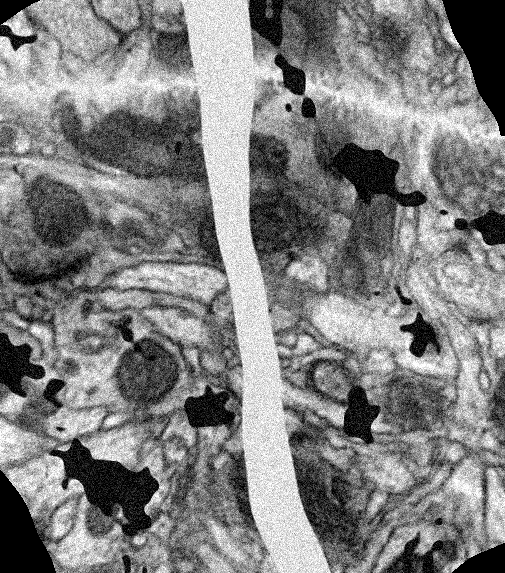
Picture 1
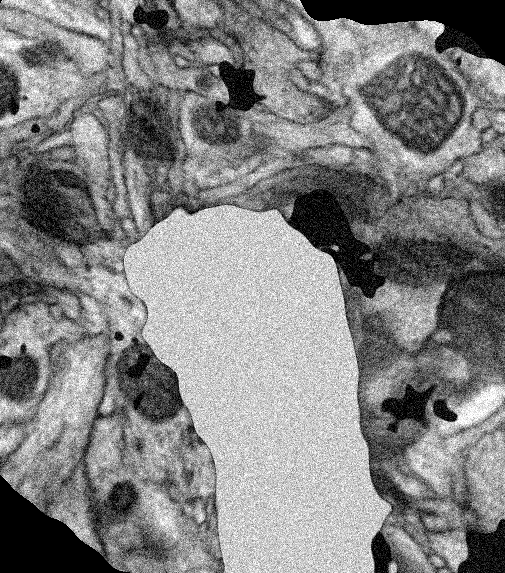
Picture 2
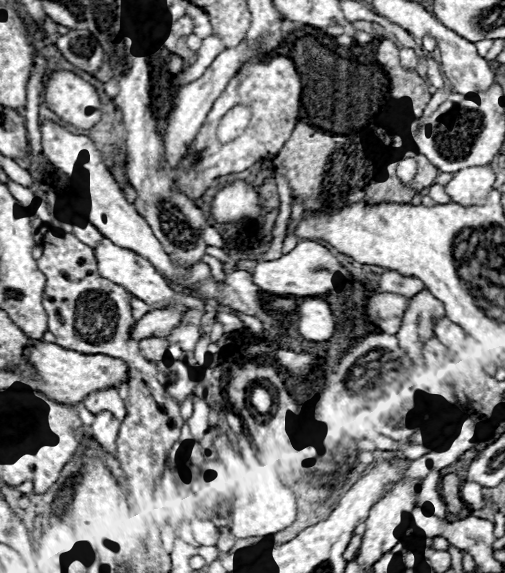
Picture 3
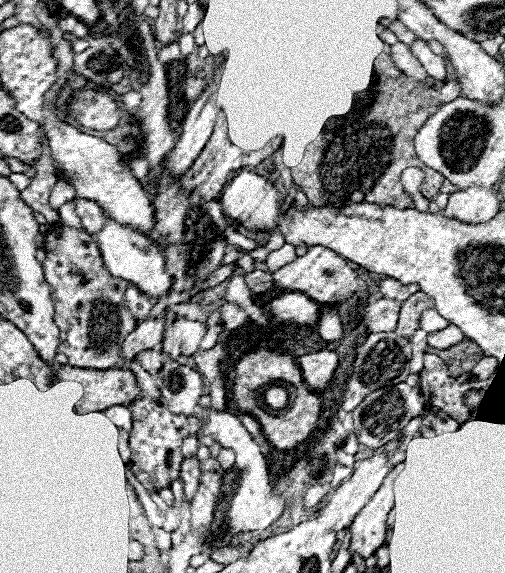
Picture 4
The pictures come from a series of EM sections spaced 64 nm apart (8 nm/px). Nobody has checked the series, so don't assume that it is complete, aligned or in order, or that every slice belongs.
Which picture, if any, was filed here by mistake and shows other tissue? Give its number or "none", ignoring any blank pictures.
none

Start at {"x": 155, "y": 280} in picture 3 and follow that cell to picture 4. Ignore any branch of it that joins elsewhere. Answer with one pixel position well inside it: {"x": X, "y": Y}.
{"x": 128, "y": 255}

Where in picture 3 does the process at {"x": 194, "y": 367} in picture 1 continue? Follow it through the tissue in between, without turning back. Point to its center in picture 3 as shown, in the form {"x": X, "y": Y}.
{"x": 139, "y": 308}

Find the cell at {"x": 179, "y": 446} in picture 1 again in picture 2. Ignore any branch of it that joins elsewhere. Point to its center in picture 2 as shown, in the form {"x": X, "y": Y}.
{"x": 69, "y": 302}

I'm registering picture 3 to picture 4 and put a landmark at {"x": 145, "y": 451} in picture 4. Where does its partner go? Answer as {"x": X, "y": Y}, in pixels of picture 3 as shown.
{"x": 136, "y": 449}

